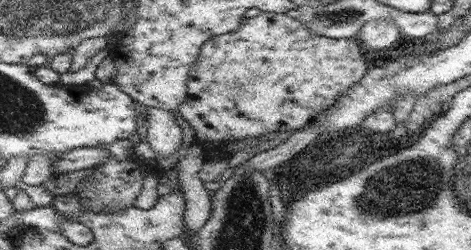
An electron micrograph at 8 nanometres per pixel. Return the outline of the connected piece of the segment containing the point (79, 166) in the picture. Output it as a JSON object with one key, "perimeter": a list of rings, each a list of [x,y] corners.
{"perimeter":[[[79,147],[79,149],[73,149],[71,153],[63,153],[59,161],[53,161],[51,171],[73,173],[83,169],[93,169],[93,167],[99,167],[101,163],[107,163],[109,159],[111,159],[111,153],[101,147]]]}

